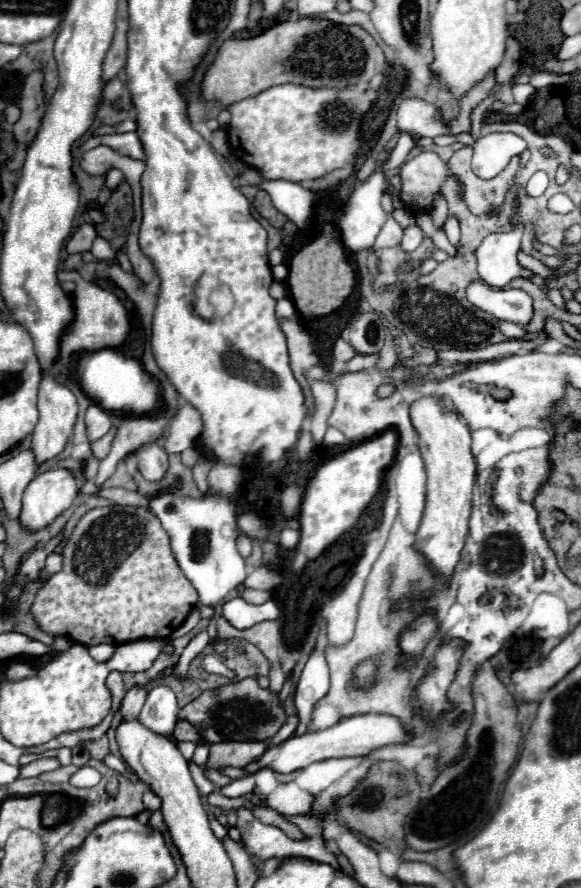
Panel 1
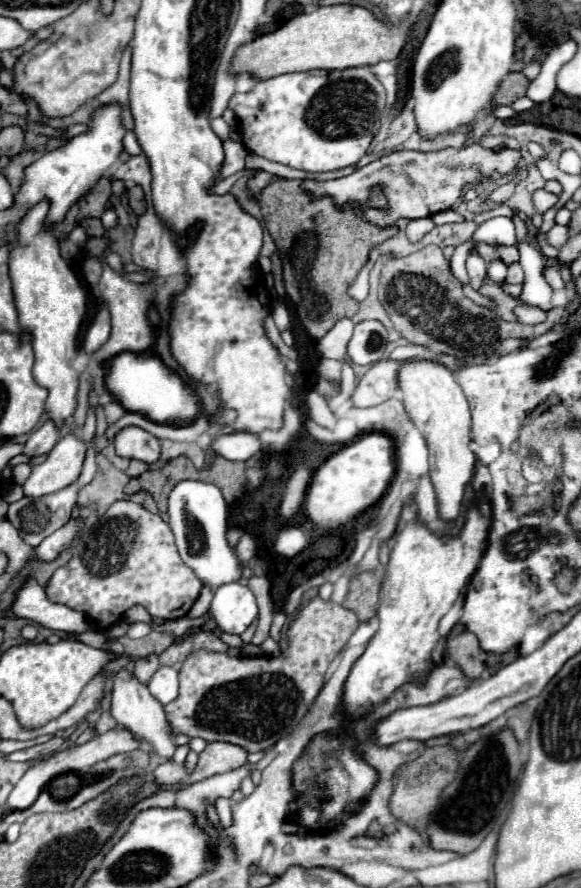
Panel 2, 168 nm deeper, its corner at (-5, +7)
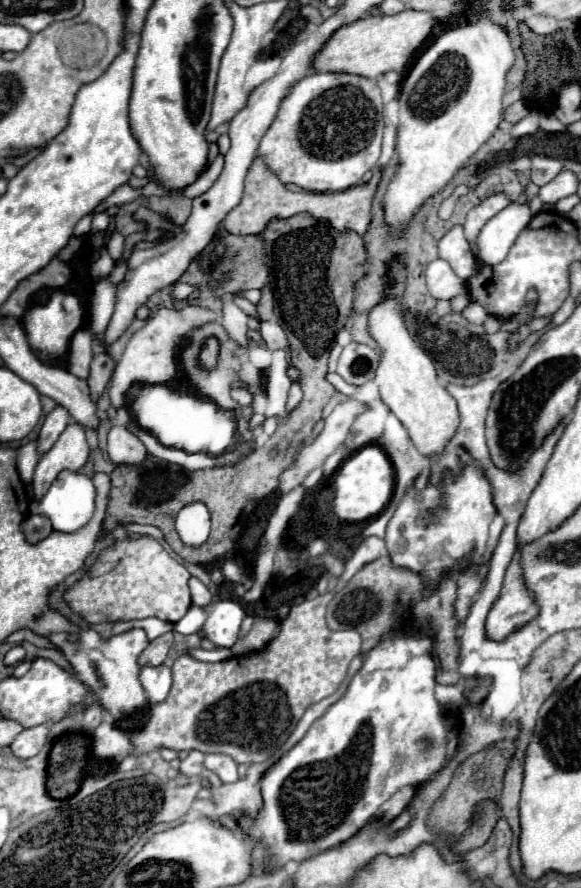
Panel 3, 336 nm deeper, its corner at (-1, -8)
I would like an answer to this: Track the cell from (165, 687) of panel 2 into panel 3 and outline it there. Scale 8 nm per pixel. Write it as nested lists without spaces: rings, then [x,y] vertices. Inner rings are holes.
[[[146,664],[140,668],[140,682],[148,694],[148,702],[156,704],[168,696],[172,686],[172,672],[166,664],[160,666]]]

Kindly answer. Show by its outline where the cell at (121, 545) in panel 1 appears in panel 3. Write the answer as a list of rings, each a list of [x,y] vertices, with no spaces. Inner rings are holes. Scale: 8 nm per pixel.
[[[140,536],[136,540],[118,540],[112,548],[104,550],[90,574],[66,592],[66,600],[92,624],[102,620],[138,620],[148,616],[178,622],[192,604],[188,578],[190,572],[178,564],[158,540],[152,536]]]

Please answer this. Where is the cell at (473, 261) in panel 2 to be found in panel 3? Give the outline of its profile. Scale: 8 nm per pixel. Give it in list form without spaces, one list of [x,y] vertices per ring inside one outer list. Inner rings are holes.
[[[460,224],[452,226],[438,240],[438,254],[452,266],[456,276],[460,276],[462,280],[468,280],[470,276],[476,274],[474,256],[470,252],[470,244],[468,244],[468,240],[464,236],[464,228]]]

